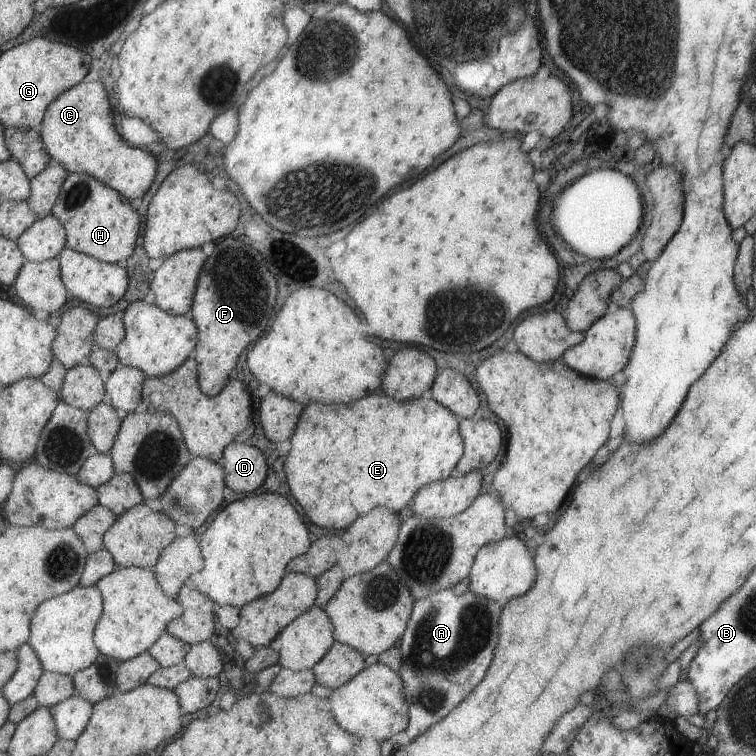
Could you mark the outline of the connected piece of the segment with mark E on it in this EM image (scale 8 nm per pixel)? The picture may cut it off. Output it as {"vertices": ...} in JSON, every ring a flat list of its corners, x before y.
{"vertices":[[371,394,346,404,309,402,299,416,290,439,291,449,283,464,289,492,301,506,304,519,319,526,321,531,327,530,327,533,343,531,355,518,377,506,393,513,399,512,421,486,446,480,455,473,463,453,459,419,435,400,421,397,397,401,385,394]]}

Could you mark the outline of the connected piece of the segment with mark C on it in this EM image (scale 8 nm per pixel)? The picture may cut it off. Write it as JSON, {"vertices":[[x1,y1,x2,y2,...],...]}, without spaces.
{"vertices":[[99,79,79,82,77,85,71,86,62,94,59,94,45,110,43,121,36,130,52,162,63,166,68,174,84,173,93,176,95,180,115,190,115,192,121,194,122,198,130,202,137,196,143,196,145,190,151,186,153,176,157,172,155,170,157,164,155,164,155,158,151,154,147,154,139,147,131,146,129,142,125,142,116,132,113,114,108,102,109,91,103,86,103,83]]}

